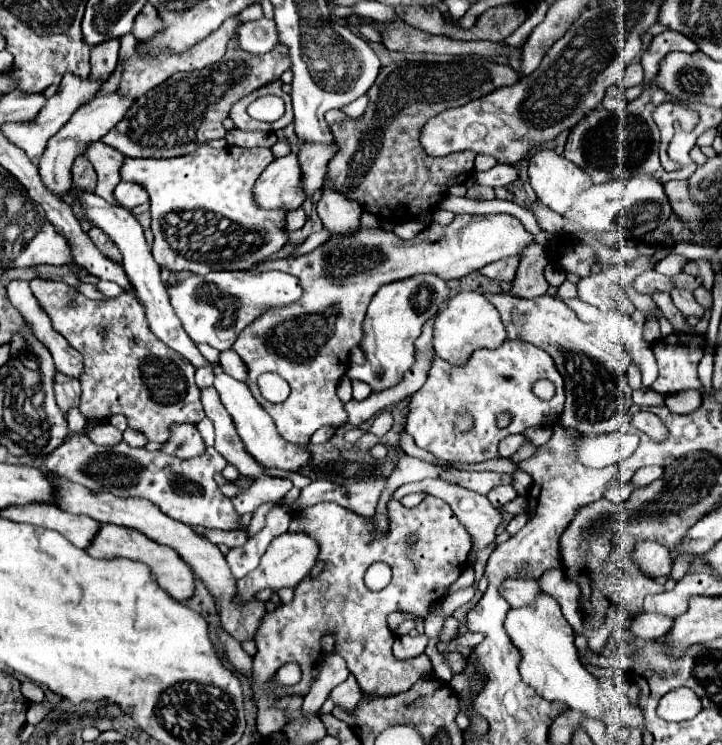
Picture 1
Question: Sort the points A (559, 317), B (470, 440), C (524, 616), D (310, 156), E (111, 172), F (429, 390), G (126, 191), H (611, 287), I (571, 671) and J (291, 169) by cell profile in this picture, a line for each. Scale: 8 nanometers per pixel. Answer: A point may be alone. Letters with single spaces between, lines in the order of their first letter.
A
B F
C I
D
E
G
H
J

